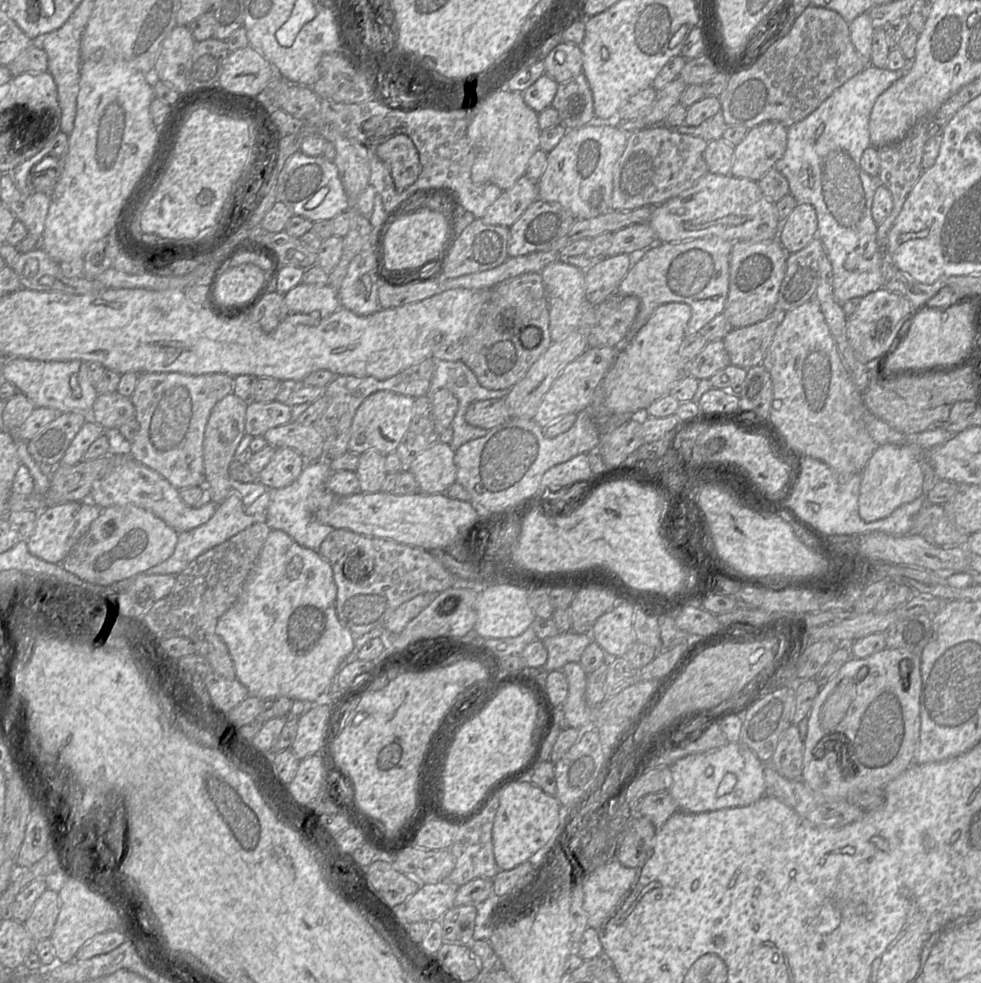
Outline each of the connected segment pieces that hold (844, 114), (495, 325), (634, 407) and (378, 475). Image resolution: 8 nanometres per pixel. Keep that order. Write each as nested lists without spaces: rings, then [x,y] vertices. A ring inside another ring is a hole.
[[[868,66],[835,89],[813,112],[787,127],[787,143],[783,156],[775,163],[789,183],[789,194],[798,204],[810,204],[816,211],[817,237],[821,240],[833,272],[833,293],[842,306],[854,297],[864,297],[883,286],[881,252],[877,243],[878,224],[872,217],[874,193],[879,186],[877,178],[868,175],[860,165],[864,150],[871,145],[869,119],[876,99],[902,77],[900,70]]]
[[[540,273],[507,279],[491,289],[491,297],[480,312],[476,331],[463,338],[461,361],[475,374],[479,384],[491,390],[509,390],[552,344],[546,289]]]
[[[685,303],[662,304],[651,314],[646,324],[635,337],[620,346],[612,366],[602,380],[602,401],[610,411],[623,413],[644,413],[656,400],[668,395],[675,384],[684,376],[685,365],[679,356],[679,347],[685,338],[685,330],[691,318],[691,308]]]
[[[369,449],[359,456],[356,475],[359,482],[359,491],[362,493],[376,493],[381,490],[387,475],[385,469],[385,455]]]

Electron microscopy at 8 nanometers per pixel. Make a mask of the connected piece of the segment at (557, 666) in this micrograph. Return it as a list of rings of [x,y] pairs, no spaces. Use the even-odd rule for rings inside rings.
[[[572,631],[560,633],[542,640],[548,652],[548,659],[543,667],[549,672],[562,670],[570,662],[579,663],[582,653],[593,641],[589,634],[577,634]]]

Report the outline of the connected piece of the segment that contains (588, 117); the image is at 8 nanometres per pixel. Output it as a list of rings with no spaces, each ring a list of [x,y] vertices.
[[[583,73],[568,82],[560,83],[551,103],[567,130],[589,124],[594,116],[593,97]]]

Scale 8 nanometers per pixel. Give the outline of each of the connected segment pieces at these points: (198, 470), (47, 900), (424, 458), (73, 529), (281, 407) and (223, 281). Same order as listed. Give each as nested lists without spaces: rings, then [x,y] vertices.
[[[142,373],[131,401],[139,430],[131,444],[130,457],[158,472],[179,491],[206,484],[203,442],[214,406],[233,393],[234,377],[226,374],[188,375],[182,373]]]
[[[46,889],[35,902],[29,917],[23,923],[35,943],[50,938],[59,912],[58,893]]]
[[[437,441],[412,462],[409,471],[424,494],[446,493],[456,482],[454,451],[449,444]]]
[[[89,500],[70,501],[44,508],[39,512],[34,531],[27,540],[29,552],[45,562],[61,564],[102,510]]]
[[[276,400],[269,403],[253,401],[248,404],[245,433],[252,437],[263,436],[269,429],[291,421],[291,407]]]
[[[253,263],[229,267],[218,280],[215,297],[222,310],[247,306],[263,286],[264,271]]]

